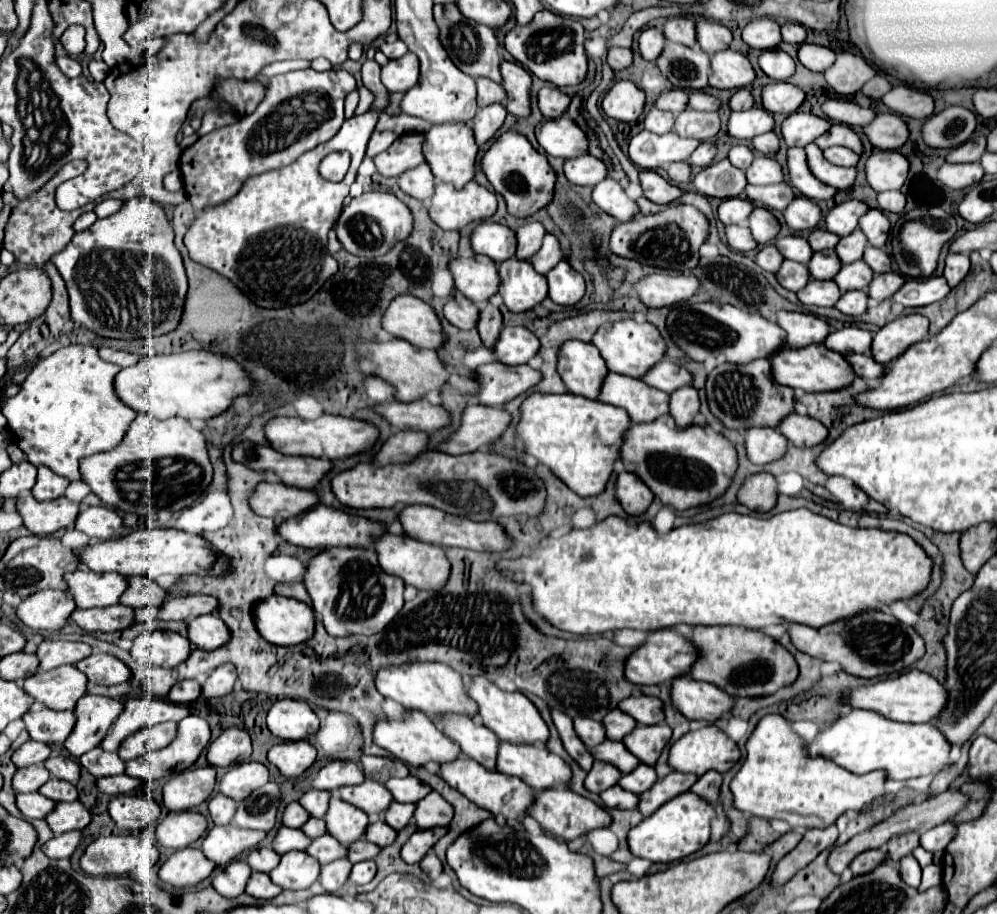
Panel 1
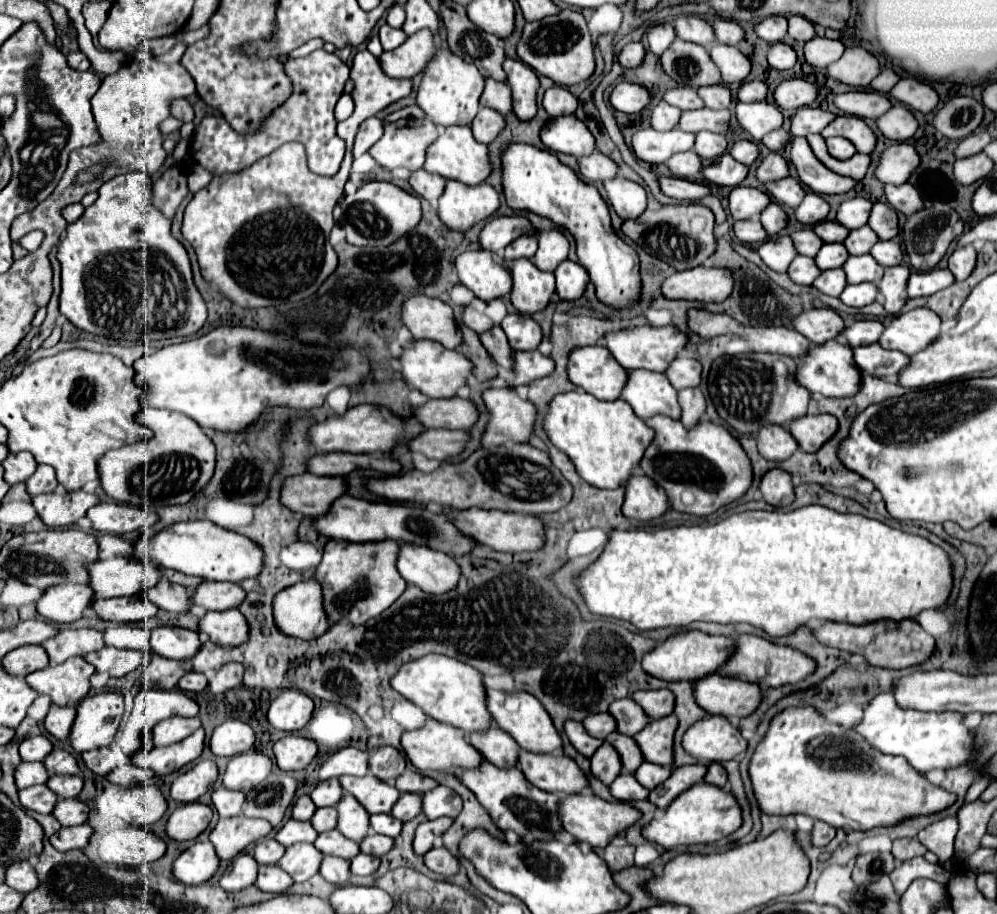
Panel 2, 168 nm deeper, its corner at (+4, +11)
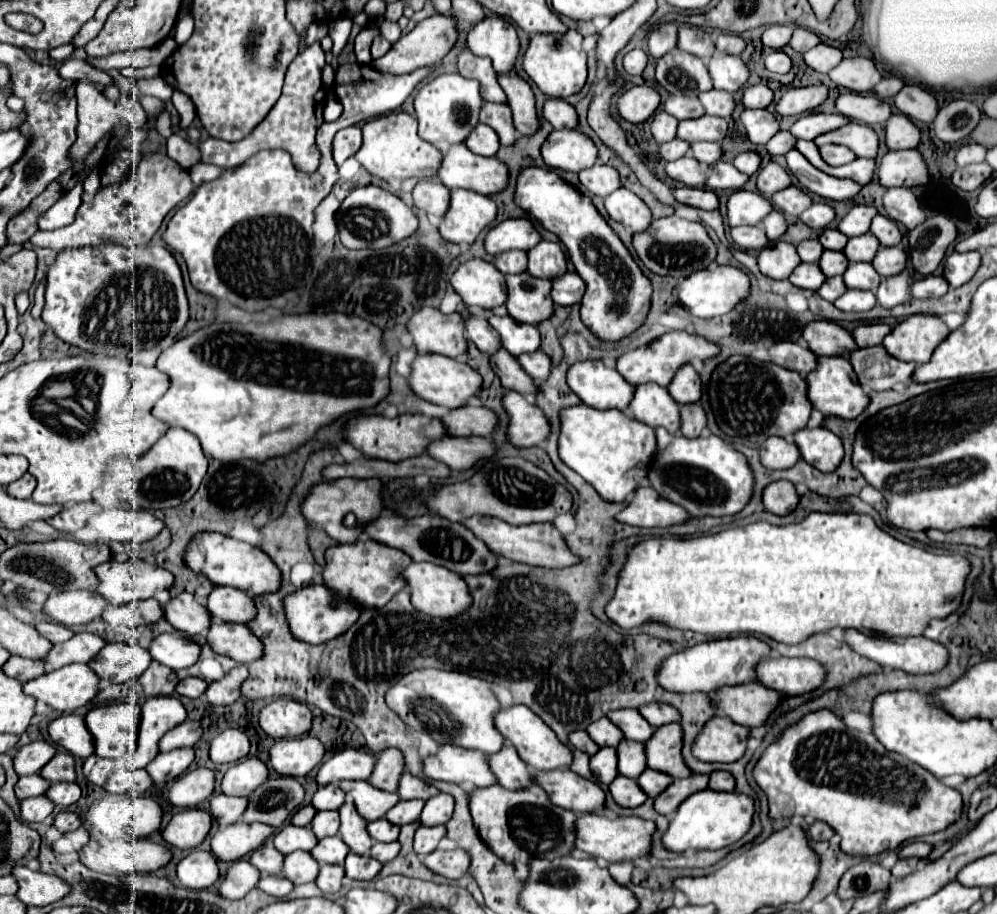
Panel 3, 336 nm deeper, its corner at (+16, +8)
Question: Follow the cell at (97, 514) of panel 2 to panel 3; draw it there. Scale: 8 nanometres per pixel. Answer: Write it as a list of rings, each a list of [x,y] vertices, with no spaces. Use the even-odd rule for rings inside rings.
[[[106,509],[100,515],[94,515],[88,521],[88,527],[98,531],[104,541],[122,541],[140,545],[152,541],[162,529],[164,521],[156,519],[150,511],[124,511],[124,509]]]

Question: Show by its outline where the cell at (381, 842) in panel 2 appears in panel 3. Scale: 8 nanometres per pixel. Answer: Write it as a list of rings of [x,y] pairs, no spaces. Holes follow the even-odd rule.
[[[394,841],[394,843],[374,843],[374,847],[370,849],[370,855],[374,859],[378,859],[380,863],[396,859],[398,853],[400,853],[400,843],[398,841]]]

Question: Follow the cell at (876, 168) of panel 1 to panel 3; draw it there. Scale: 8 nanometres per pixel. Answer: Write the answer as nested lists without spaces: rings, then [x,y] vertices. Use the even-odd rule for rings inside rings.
[[[916,149],[908,151],[890,151],[882,157],[880,183],[884,187],[926,187],[932,181],[930,169],[926,167],[924,157]]]

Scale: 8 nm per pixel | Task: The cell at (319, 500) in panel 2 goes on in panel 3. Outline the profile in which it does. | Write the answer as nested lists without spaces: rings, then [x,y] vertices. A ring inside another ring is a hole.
[[[338,479],[338,481],[316,485],[312,489],[312,493],[306,497],[306,501],[302,503],[302,511],[304,511],[304,517],[308,521],[320,523],[334,541],[354,543],[354,541],[360,539],[360,535],[364,531],[364,525],[382,515],[382,511],[384,511],[382,491],[384,491],[384,481],[382,479]],[[348,513],[356,515],[356,525],[354,527],[344,525],[344,517]]]

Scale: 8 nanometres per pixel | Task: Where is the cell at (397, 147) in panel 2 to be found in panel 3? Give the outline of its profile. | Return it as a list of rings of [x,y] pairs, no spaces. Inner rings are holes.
[[[390,113],[378,119],[366,121],[362,125],[362,133],[364,133],[364,143],[354,157],[370,175],[380,177],[384,181],[408,179],[408,177],[414,177],[414,179],[436,177],[442,163],[442,151],[418,137],[416,117],[408,113]]]

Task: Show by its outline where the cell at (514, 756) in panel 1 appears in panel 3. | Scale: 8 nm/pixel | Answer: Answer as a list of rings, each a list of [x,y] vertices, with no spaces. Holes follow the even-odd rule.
[[[570,769],[538,771],[534,781],[548,791],[548,797],[556,807],[564,807],[574,813],[596,813],[606,803],[606,793],[594,781],[576,775]]]

